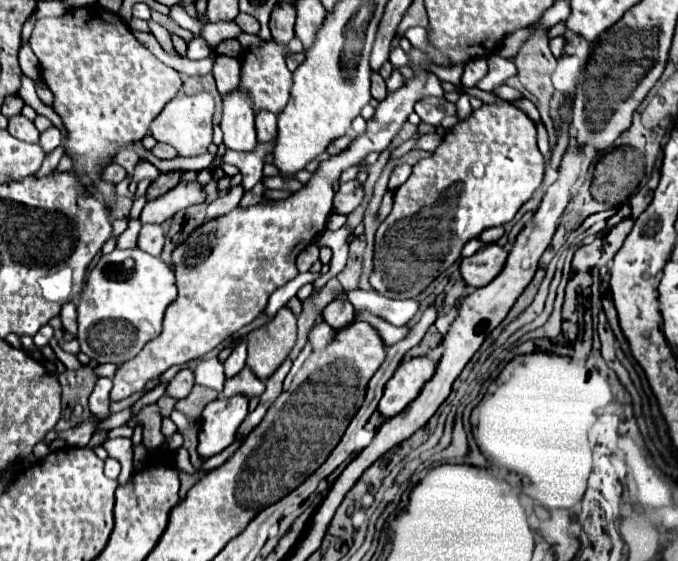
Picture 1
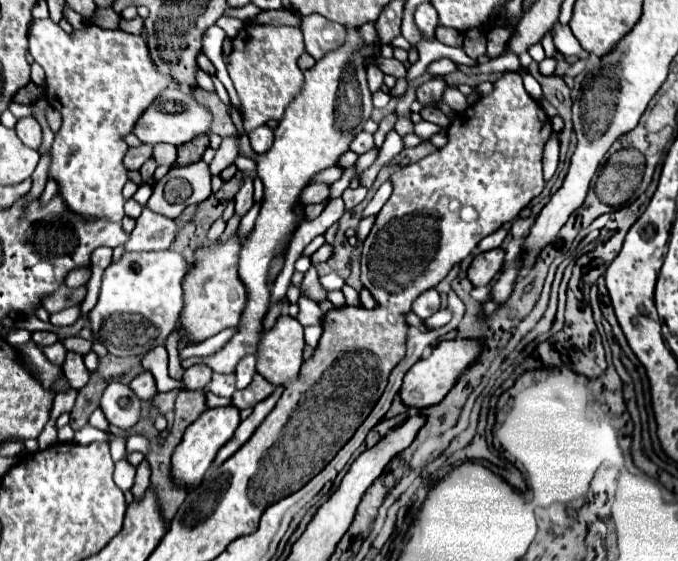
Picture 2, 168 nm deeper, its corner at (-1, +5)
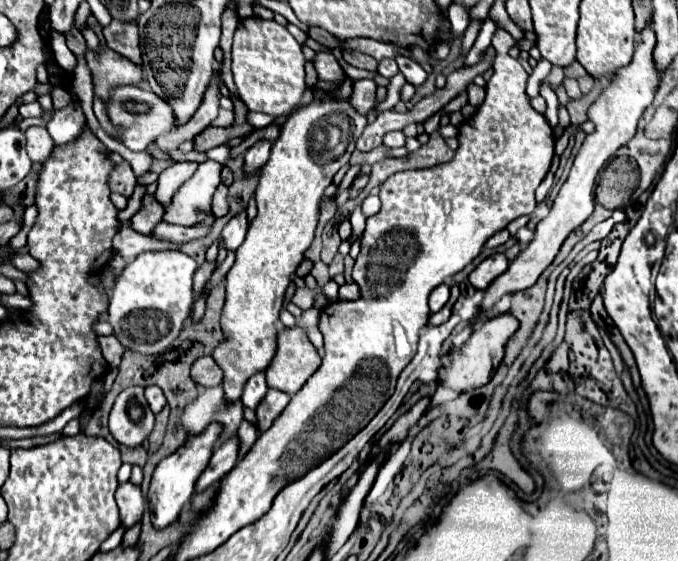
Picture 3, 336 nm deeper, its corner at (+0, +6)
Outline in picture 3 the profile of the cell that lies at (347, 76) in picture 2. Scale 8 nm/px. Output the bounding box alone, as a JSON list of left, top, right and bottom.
[212,100,366,404]

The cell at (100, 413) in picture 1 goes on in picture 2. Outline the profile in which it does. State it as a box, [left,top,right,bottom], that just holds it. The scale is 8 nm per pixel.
[101,381,141,429]

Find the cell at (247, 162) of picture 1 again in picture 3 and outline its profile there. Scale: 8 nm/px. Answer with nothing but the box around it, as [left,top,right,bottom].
[218,212,248,252]

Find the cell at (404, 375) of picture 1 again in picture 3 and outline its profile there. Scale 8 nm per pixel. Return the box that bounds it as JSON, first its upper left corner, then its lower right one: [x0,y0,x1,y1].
[440,314,518,390]

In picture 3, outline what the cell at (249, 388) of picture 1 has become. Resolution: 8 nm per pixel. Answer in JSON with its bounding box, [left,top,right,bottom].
[256,390,290,430]

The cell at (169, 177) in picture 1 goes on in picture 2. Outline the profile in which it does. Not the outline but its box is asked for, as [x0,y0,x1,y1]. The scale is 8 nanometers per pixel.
[173,137,209,167]

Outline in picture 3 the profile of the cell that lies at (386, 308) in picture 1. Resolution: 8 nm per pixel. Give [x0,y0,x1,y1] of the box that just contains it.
[430,284,450,312]

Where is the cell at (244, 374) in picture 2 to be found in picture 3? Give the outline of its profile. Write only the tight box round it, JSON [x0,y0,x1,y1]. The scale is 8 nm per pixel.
[242,372,268,410]

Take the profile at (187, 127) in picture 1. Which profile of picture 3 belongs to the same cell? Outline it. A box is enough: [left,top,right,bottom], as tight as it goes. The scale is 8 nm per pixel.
[106,86,174,150]

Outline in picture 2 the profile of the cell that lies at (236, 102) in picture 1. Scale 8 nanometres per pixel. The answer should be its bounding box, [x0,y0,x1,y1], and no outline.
[209,133,239,175]

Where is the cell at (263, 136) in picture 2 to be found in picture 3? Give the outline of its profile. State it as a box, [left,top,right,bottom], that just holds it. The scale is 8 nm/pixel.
[244,140,270,176]

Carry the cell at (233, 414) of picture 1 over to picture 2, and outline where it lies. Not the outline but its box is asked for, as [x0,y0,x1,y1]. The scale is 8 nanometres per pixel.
[173,405,241,487]

